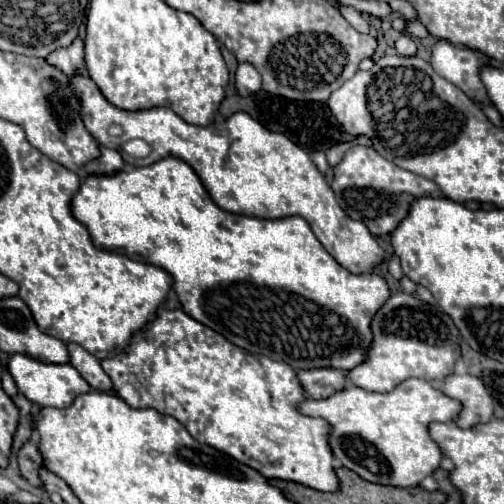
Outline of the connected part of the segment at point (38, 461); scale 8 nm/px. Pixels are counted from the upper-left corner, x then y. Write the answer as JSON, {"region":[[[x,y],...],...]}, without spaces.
{"region":[[[32,436],[18,450],[18,468],[20,468],[22,478],[26,478],[32,486],[38,486],[38,488],[40,488],[40,480],[38,480],[40,466],[42,466],[42,456],[38,452],[38,438]]]}

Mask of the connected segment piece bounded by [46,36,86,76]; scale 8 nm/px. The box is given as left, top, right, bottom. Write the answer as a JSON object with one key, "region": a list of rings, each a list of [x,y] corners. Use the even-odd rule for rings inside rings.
{"region":[[[78,36],[72,46],[54,50],[48,58],[50,64],[54,64],[56,68],[60,68],[62,72],[66,72],[68,76],[82,76],[86,74],[84,68],[84,40]]]}

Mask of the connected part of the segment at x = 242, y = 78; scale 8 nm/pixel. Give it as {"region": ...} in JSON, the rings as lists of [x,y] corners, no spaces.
{"region":[[[240,64],[236,72],[236,90],[240,96],[250,96],[262,90],[262,78],[250,64]]]}

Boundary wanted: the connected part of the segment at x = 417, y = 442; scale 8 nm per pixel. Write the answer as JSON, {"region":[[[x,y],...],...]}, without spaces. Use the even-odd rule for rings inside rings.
{"region":[[[408,378],[392,392],[376,394],[358,386],[346,386],[336,394],[314,400],[306,398],[298,410],[306,416],[324,418],[330,424],[328,444],[334,458],[360,478],[390,486],[418,486],[442,460],[442,452],[428,434],[430,422],[452,422],[460,402],[442,394],[426,380]]]}

